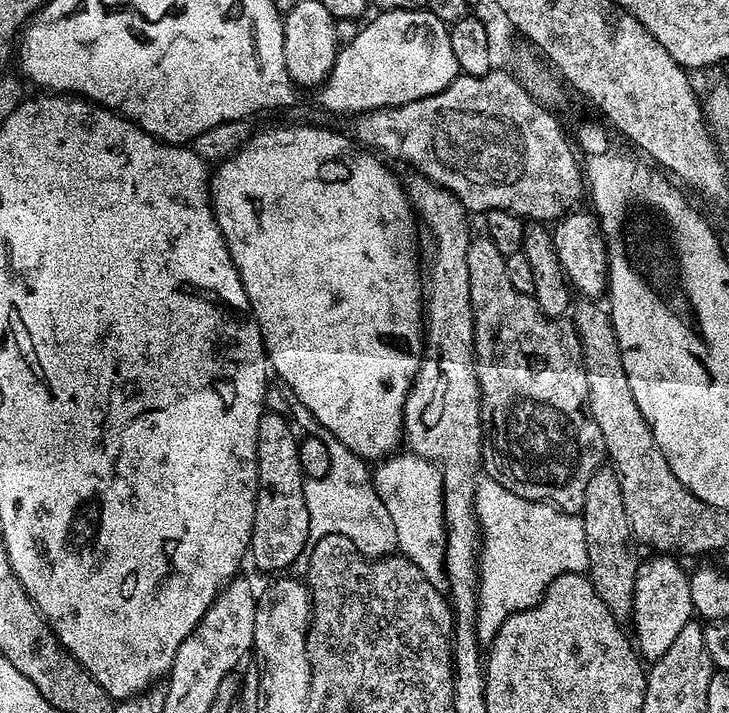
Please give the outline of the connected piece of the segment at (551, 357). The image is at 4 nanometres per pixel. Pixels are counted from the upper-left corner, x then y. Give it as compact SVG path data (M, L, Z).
M473 235L466 250L466 270L470 270L470 302L474 314L474 354L476 355L476 373L480 383L480 413L482 414L482 430L484 431L484 445L480 455L483 471L484 468L488 471L485 472L487 479L506 486L506 490L518 494L524 500L546 504L561 512L583 513L586 486L590 486L590 478L594 478L594 474L605 463L606 453L602 431L591 414L590 402L588 401L587 374L584 369L582 346L576 333L576 327L573 326L571 319L544 316L531 295L514 290L514 285L510 282L509 275L506 274L505 257L498 254L498 246L494 246L494 242L490 242L488 235Z

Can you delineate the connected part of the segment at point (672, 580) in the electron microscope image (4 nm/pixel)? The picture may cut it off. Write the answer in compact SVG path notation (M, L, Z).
M652 554L637 565L635 598L632 607L632 629L639 655L648 662L655 662L670 648L684 625L693 619L693 602L690 597L689 573L669 554Z

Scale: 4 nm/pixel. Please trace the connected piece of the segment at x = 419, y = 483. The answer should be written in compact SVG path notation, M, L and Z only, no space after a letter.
M393 454L377 463L372 472L372 485L376 487L382 506L394 521L396 547L432 584L445 583L444 546L444 477L441 465L425 456Z

